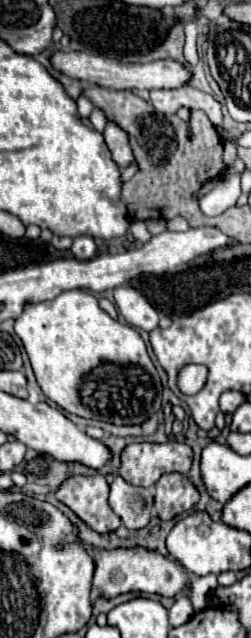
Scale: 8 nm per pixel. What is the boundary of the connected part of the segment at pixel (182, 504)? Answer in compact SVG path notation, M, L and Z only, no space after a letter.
M168 473L162 475L156 485L154 505L158 509L158 517L162 521L170 521L180 513L190 511L198 503L198 499L200 493L188 475Z

